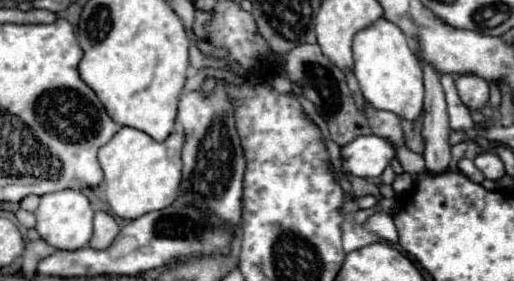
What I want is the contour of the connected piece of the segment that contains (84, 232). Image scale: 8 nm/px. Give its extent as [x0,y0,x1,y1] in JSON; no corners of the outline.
[34,190,94,250]

